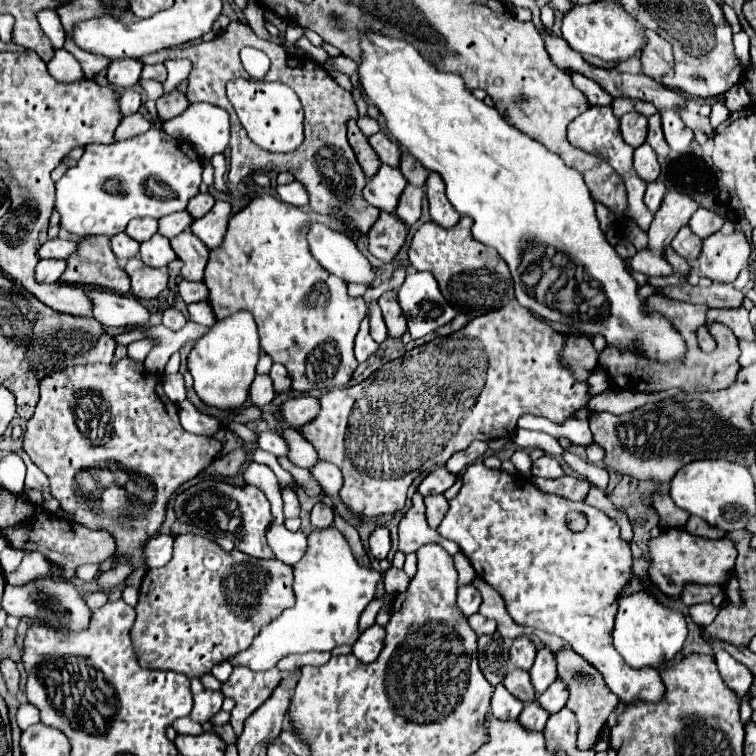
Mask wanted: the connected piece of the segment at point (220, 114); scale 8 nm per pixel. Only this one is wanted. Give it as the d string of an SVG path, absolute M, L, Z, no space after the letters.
M189 104L189 108L161 124L167 134L175 132L193 146L201 158L223 152L229 144L229 114L213 104Z

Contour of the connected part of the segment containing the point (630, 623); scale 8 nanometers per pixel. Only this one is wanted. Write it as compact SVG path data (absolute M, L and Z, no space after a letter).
M647 592L617 598L617 618L613 628L613 642L617 652L633 668L661 668L669 664L683 648L687 638L687 622L679 610L659 604Z

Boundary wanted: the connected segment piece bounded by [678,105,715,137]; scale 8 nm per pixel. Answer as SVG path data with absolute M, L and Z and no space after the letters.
M688 105L685 108L679 109L678 111L684 123L693 131L696 130L696 128L700 128L707 136L714 136L715 130L712 128L709 118L701 117L698 112L695 111L693 106Z

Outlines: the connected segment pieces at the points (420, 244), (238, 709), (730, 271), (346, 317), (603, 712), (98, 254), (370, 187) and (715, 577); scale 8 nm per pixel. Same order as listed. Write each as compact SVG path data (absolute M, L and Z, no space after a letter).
M461 216L461 220L451 230L441 228L435 222L425 222L411 240L409 262L413 268L427 270L435 276L441 294L457 312L475 318L479 314L505 306L515 296L513 278L505 260L501 260L501 256L493 248L477 242L471 236L471 226L473 220L469 216Z
M235 666L229 680L223 684L224 696L235 700L231 712L231 726L239 736L243 732L243 722L251 716L277 688L281 674L277 668L269 672L249 672L245 666Z
M715 232L703 240L703 250L697 260L699 270L713 282L735 282L749 260L749 250L751 248L743 232Z
M261 194L241 212L233 214L223 244L211 250L205 268L205 284L209 288L209 304L215 318L223 320L239 310L251 312L259 328L261 350L267 352L273 362L279 362L289 370L293 390L297 392L331 390L351 380L351 374L357 368L353 340L367 314L365 300L361 296L351 298L347 294L345 280L337 280L337 276L325 272L309 254L307 240L303 232L299 232L307 222L309 216L303 210L289 206L271 194Z
M569 646L561 648L559 652L555 652L555 660L557 660L557 674L559 674L561 682L569 690L567 708L573 710L577 720L579 720L577 748L579 750L591 750L599 742L601 730L603 730L609 714L617 706L619 698L609 690L609 686L605 684L605 678L593 668L593 664L589 664L587 660L581 660L581 656L577 656L577 652L573 652Z
M87 236L79 240L79 248L73 256L67 258L67 270L59 278L65 284L79 284L79 286L101 286L113 290L117 294L129 294L129 276L117 262L115 254L111 252L107 236Z
M381 164L377 174L369 178L365 186L365 200L383 212L395 212L397 200L405 186L407 180L399 172L399 168L389 168L387 164Z
M665 528L657 538L649 540L649 582L657 590L661 590L669 598L679 598L685 584L705 584L705 586L723 586L733 572L733 564L737 558L737 550L731 540L709 540L703 536L695 536L685 528Z

